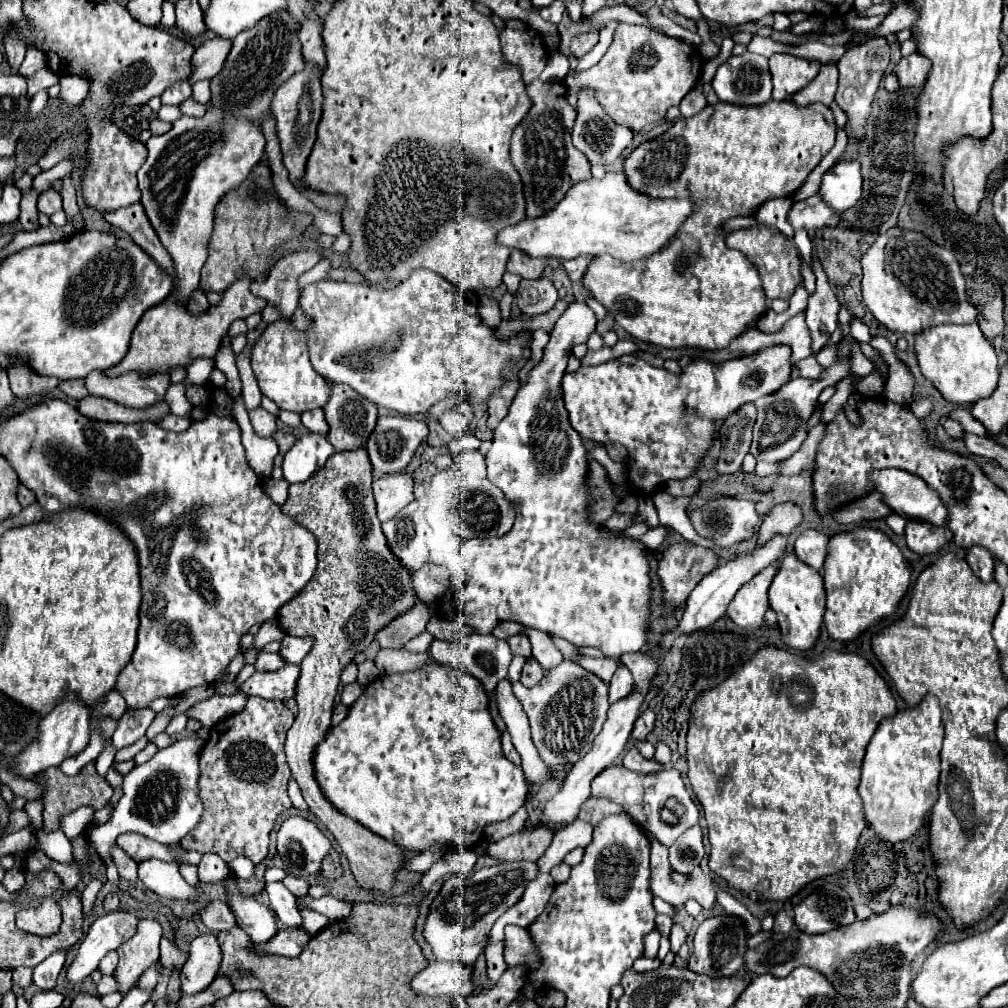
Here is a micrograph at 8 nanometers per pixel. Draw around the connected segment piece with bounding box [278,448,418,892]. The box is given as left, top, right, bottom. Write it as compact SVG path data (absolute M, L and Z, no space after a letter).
M364 448L334 454L306 484L292 484L282 510L306 526L318 542L318 566L312 582L308 582L308 586L304 586L304 590L300 590L300 594L296 594L292 602L286 602L278 612L278 624L286 634L310 636L314 640L312 650L300 664L302 674L296 688L300 712L288 732L286 760L306 804L334 834L342 852L348 856L358 886L370 892L388 892L396 884L398 870L404 868L406 850L376 836L360 822L340 814L324 798L314 778L312 754L330 730L332 706L342 670L356 654L370 646L378 630L416 604L418 598L412 586L412 572L392 554L380 528L372 496L372 466Z

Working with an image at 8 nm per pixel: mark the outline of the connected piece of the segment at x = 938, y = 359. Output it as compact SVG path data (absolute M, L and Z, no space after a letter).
M976 322L964 326L940 324L924 330L916 336L916 356L924 378L928 378L948 402L974 404L980 398L988 398L998 386L1000 372L996 352Z

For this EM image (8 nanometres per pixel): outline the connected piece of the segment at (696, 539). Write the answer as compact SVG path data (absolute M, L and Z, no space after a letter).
M664 490L656 492L652 496L652 502L658 510L660 516L660 524L672 528L674 532L678 532L684 540L701 545L705 548L712 548L713 542L710 539L701 537L692 526L690 520L684 514L684 506L686 506L686 498L672 498L670 494L666 494Z

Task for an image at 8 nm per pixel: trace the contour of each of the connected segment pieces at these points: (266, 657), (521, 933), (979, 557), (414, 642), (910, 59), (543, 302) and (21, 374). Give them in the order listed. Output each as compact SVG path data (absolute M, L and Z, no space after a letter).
M264 650L258 652L256 662L254 662L254 668L256 668L256 670L262 670L262 672L278 670L278 668L282 668L282 666L284 666L284 662L282 662L280 654L268 654L268 652L264 652Z
M506 926L504 960L506 960L508 968L525 963L528 968L535 969L542 964L542 956L534 950L534 942L526 928Z
M972 546L966 550L966 562L970 564L972 572L982 580L982 582L990 582L994 578L992 570L994 570L994 560L992 554L988 554L988 550L984 550L982 546Z
M424 632L424 634L416 636L416 638L412 638L404 648L410 650L410 652L426 652L430 648L432 640L434 640L434 636L430 632Z
M914 52L914 54L902 58L898 64L894 64L892 74L898 78L900 88L916 88L918 90L926 82L926 74L930 70L928 66L930 66L928 58Z
M548 278L522 280L516 290L516 304L526 318L546 314L556 304L556 288Z
M14 364L14 366L8 370L8 376L10 376L12 392L14 392L18 398L46 396L46 394L50 394L50 392L58 386L58 380L56 380L56 378L38 376L38 374L34 374L28 366L24 366L24 364Z

